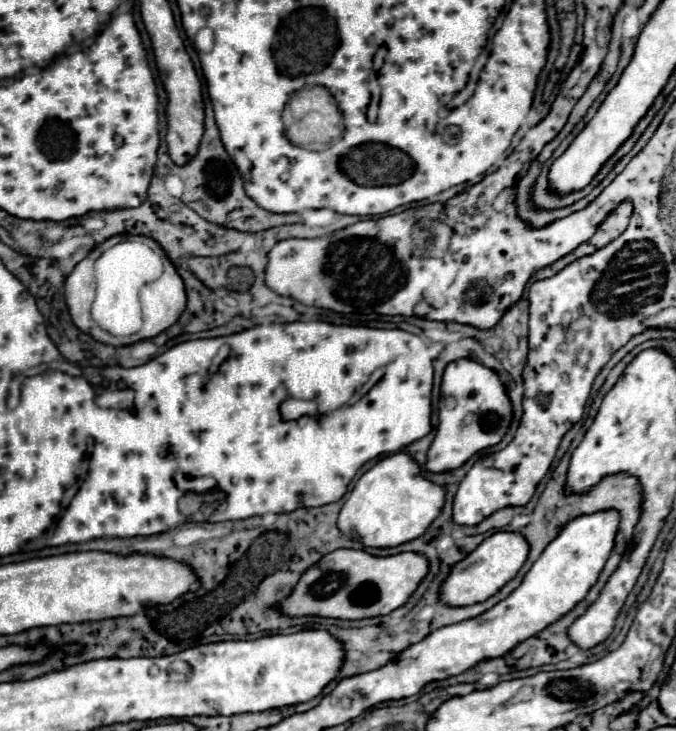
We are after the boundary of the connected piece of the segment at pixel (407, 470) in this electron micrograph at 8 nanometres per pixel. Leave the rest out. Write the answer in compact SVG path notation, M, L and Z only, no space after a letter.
M406 453L380 459L354 485L338 513L338 529L364 547L396 547L420 537L438 517L444 505L444 489L420 475L418 463Z

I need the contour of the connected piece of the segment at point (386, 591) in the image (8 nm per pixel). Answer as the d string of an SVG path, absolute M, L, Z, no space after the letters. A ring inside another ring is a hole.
M336 549L306 569L292 593L276 605L288 617L316 615L332 619L368 619L388 615L408 601L428 573L428 561L420 553L374 557L362 549Z

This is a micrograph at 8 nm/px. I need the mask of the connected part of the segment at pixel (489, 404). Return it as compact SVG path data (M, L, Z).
M470 359L452 361L444 369L442 397L438 405L438 431L428 449L426 469L430 473L446 473L464 465L476 451L502 441L512 421L512 405L498 375Z

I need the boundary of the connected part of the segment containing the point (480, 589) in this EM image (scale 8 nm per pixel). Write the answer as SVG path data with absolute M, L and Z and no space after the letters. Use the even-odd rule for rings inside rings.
M498 531L486 537L472 553L468 553L460 563L452 567L450 575L444 579L440 587L440 601L450 607L464 607L486 601L518 573L518 569L526 561L528 549L530 545L526 545L526 539L518 533Z

